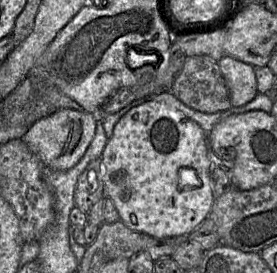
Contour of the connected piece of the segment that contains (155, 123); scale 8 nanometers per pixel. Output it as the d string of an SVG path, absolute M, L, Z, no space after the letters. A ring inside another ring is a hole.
M156 101L131 108L115 125L101 159L104 194L114 202L119 220L133 231L158 239L188 235L211 212L216 197L205 133L179 110ZM184 168L197 172L199 187L180 190L178 175Z

